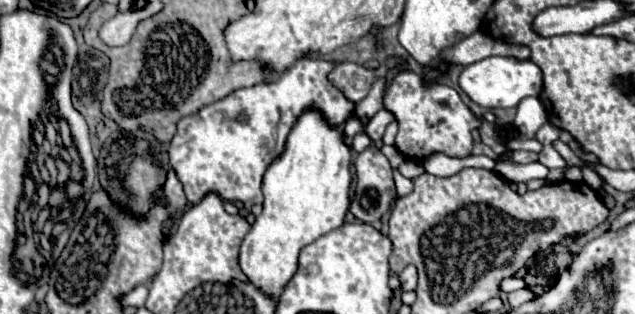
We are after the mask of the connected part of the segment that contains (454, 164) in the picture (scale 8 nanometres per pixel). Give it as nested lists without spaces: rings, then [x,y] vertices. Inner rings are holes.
[[[434,152],[428,158],[424,158],[424,168],[428,174],[434,176],[442,176],[442,174],[458,174],[464,168],[486,168],[486,170],[494,170],[496,162],[488,156],[464,156],[464,158],[456,158],[456,156],[446,156],[442,152]]]

